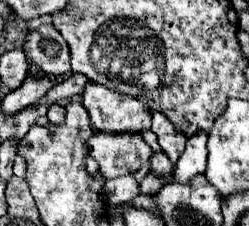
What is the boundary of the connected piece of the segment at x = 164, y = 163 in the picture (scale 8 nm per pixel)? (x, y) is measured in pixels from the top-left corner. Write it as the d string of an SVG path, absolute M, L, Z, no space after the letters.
M155 152L149 164L151 164L151 172L153 172L153 176L161 178L161 180L163 180L163 184L169 184L169 182L171 182L173 162L171 162L163 152Z

